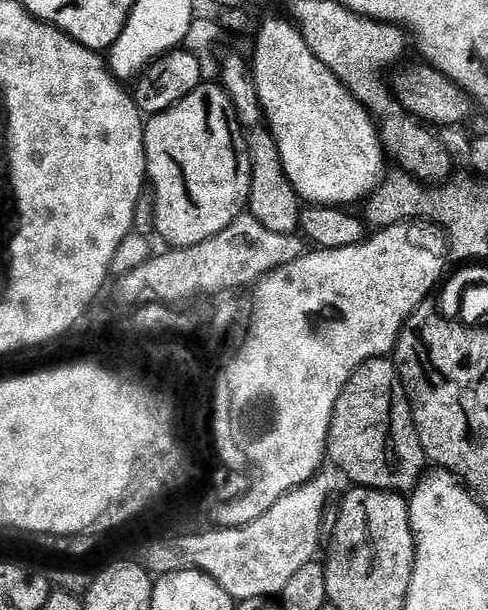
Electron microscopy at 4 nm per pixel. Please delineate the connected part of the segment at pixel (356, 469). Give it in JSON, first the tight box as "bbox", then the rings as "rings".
{"bbox":[326,358,428,492],"rings":[[[389,358],[370,359],[354,370],[354,376],[350,378],[336,401],[336,409],[330,422],[330,435],[326,439],[326,453],[329,462],[341,471],[351,484],[371,487],[377,491],[413,492],[419,476],[427,470],[428,460],[420,445],[414,414],[410,408],[410,398],[406,395],[398,368]]]}

